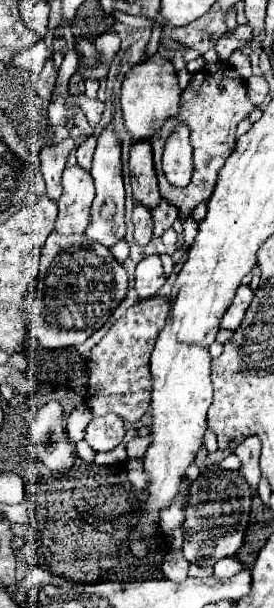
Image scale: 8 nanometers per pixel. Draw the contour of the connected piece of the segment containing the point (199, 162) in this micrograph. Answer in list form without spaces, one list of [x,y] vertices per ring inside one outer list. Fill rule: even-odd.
[[[207,63],[201,71],[197,71],[189,83],[189,87],[181,95],[181,113],[179,119],[171,119],[155,133],[151,139],[153,147],[153,157],[155,157],[155,171],[159,179],[159,191],[165,201],[175,205],[181,213],[181,217],[187,217],[197,203],[207,201],[215,189],[217,175],[225,161],[229,159],[233,147],[235,147],[235,129],[237,125],[249,117],[249,113],[255,109],[255,105],[247,97],[245,81],[237,75],[237,71],[225,63]],[[177,125],[189,125],[191,129],[191,145],[193,145],[193,177],[187,187],[175,187],[167,181],[163,169],[161,169],[161,155],[163,155],[163,145],[173,133],[173,127]]]

